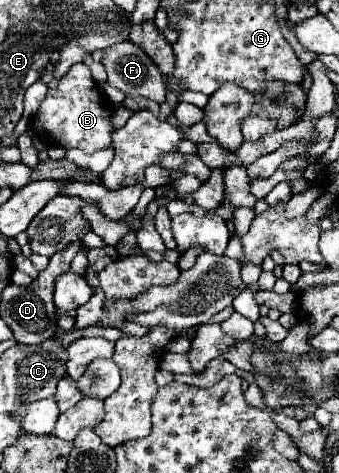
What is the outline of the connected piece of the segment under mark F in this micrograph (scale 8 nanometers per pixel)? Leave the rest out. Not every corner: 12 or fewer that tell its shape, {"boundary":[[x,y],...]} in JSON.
{"boundary":[[137,45],[105,49],[109,85],[165,103],[159,67]]}

